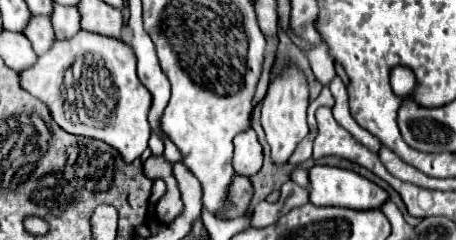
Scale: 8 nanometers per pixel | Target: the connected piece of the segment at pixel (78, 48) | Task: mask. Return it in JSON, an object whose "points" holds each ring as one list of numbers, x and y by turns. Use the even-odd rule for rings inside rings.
{"points":[[82,30,70,40,64,40,64,42,58,40,54,48,48,50,44,56,40,56,32,68,20,72,20,84,32,96,40,98,48,106,54,122,66,132,102,140,108,146,116,148,126,162,134,162,148,148,148,138,150,138,148,112,152,106,152,94,138,80,136,58,128,44]]}

